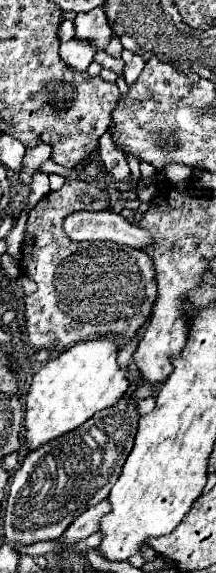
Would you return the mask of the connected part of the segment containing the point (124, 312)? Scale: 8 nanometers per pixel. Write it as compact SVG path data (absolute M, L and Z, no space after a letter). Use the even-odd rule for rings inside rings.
M67 180L61 190L49 192L45 198L37 202L35 208L29 210L25 240L23 240L23 274L37 282L37 292L25 298L25 316L27 316L27 332L29 342L35 350L41 348L69 348L81 340L103 338L107 334L119 334L131 340L139 328L149 320L151 308L157 298L157 282L155 282L155 268L153 260L141 252L127 246L119 246L113 242L73 242L67 238L63 230L63 220L71 212L88 209L88 211L102 211L109 208L109 198L103 188L95 182L83 180ZM81 194L94 194L95 200L91 204L79 204L77 196Z

